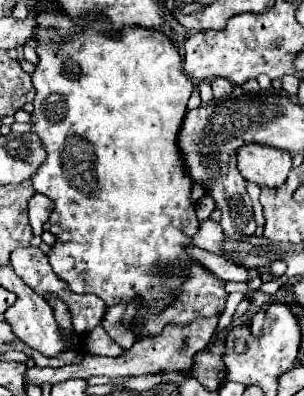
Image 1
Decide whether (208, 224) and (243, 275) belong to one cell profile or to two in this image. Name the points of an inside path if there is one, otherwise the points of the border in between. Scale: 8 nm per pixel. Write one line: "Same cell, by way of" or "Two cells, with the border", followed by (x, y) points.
Two cells, with the border (192, 246), (199, 247), (199, 249), (204, 249), (215, 255), (220, 255), (231, 261), (231, 263), (244, 266)

